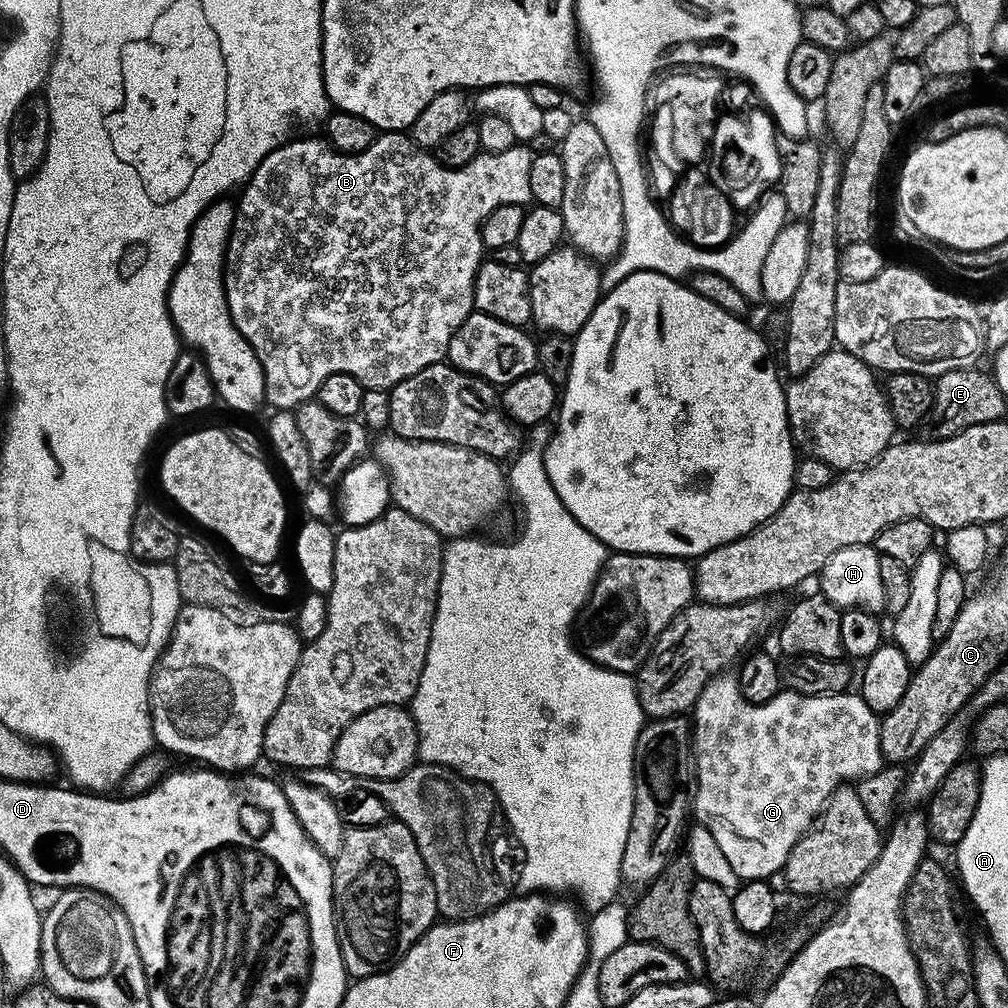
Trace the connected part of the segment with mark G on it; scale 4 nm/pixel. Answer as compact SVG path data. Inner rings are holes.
M721 674L696 699L694 715L694 816L696 812L697 821L714 834L714 842L744 882L777 875L792 847L824 811L832 791L845 782L873 776L886 764L880 750L881 717L851 691L803 696L780 690L765 704L751 704L740 693L737 677Z

